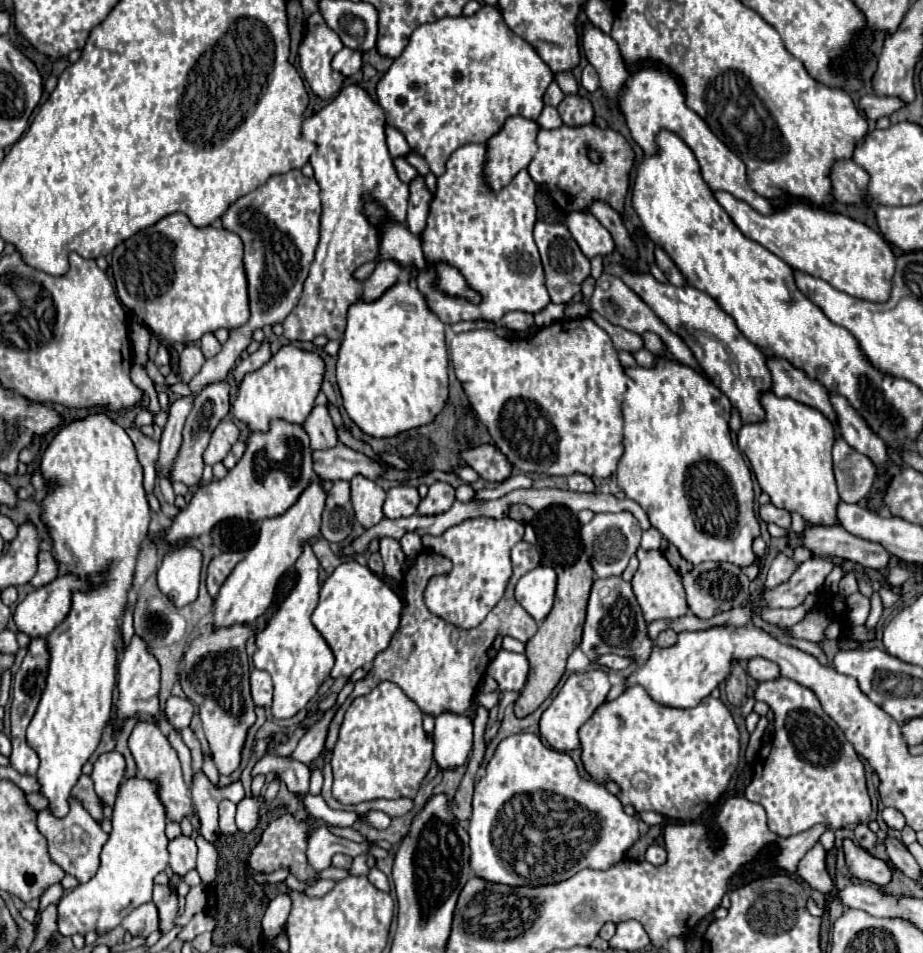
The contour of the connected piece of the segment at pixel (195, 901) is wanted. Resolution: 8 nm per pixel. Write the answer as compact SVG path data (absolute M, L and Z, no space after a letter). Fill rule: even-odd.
M198 885L190 888L186 896L185 907L187 907L184 914L178 916L174 921L175 926L187 925L193 916L197 913L203 912L207 906L207 897L205 888L203 885Z

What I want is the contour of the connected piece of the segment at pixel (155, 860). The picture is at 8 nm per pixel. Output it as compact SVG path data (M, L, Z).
M131 777L121 783L111 817L113 831L109 833L109 841L101 851L101 865L95 877L65 893L57 905L61 935L85 935L87 931L105 933L117 927L133 909L151 901L153 879L167 867L169 857L165 821L167 811L159 799L157 781Z

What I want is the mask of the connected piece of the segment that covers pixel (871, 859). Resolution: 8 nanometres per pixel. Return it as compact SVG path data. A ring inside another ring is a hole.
M843 839L843 853L845 853L845 865L855 879L873 883L877 887L885 887L891 883L893 875L887 863L877 859L851 839Z

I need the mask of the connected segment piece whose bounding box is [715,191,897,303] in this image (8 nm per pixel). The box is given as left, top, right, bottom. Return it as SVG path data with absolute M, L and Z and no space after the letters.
M717 191L715 199L745 237L761 243L791 269L821 277L835 289L857 299L871 303L885 303L889 299L897 259L883 235L875 233L865 223L825 209L815 209L803 201L793 201L787 205L787 209L779 209L773 215L761 215L751 205L735 199L727 191Z

